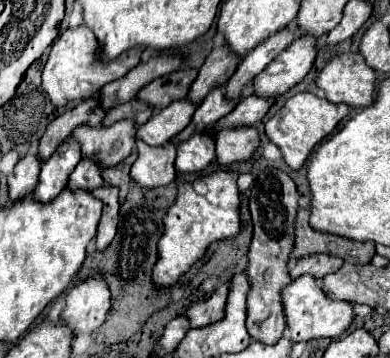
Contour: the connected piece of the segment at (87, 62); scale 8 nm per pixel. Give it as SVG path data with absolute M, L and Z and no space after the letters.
M87 26L65 30L51 44L51 52L43 68L43 90L57 108L67 106L71 102L81 102L83 98L93 98L105 84L123 78L131 68L135 68L141 62L141 52L143 52L143 48L133 48L121 54L117 60L103 64L95 58L95 50L97 50L97 38Z

